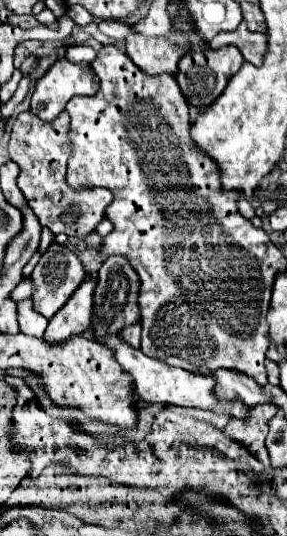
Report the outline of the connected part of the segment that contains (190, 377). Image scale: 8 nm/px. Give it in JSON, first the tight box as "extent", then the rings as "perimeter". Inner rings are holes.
{"extent":[102,334,248,418],"perimeter":[[[108,334],[102,340],[106,346],[114,348],[116,352],[116,360],[122,364],[122,368],[134,376],[134,384],[136,384],[136,396],[140,400],[144,400],[146,404],[164,404],[164,406],[190,406],[190,408],[202,408],[202,410],[210,410],[216,414],[226,414],[232,418],[246,418],[248,416],[248,406],[244,406],[244,402],[240,402],[238,398],[234,400],[226,400],[226,398],[218,398],[214,394],[214,386],[216,386],[216,378],[212,376],[200,376],[200,374],[192,374],[186,372],[182,368],[172,368],[166,362],[160,362],[158,358],[150,358],[146,354],[142,354],[142,350],[134,350],[132,346],[128,346],[120,334]]]}

